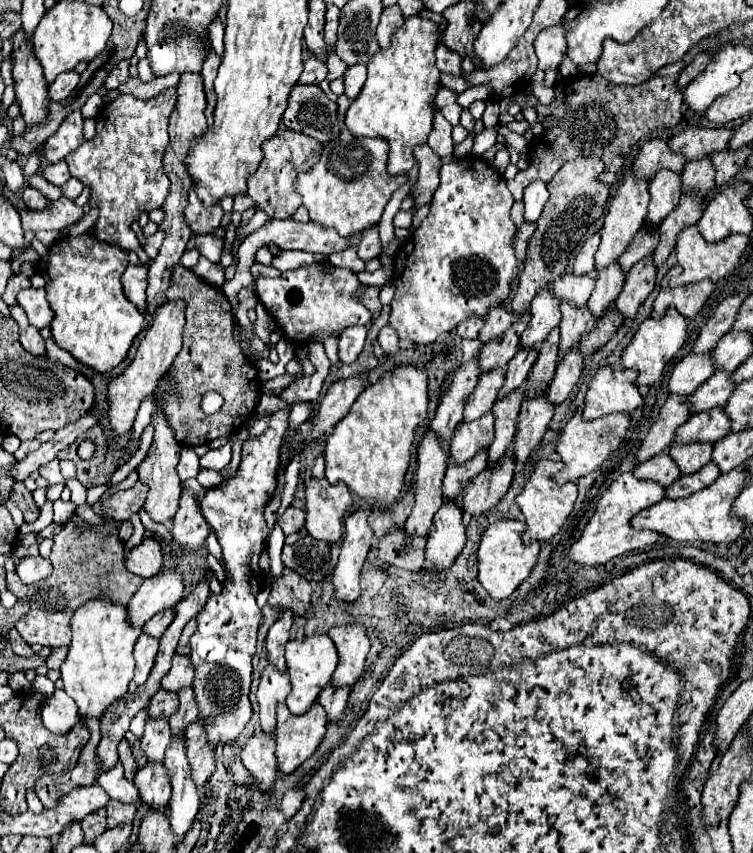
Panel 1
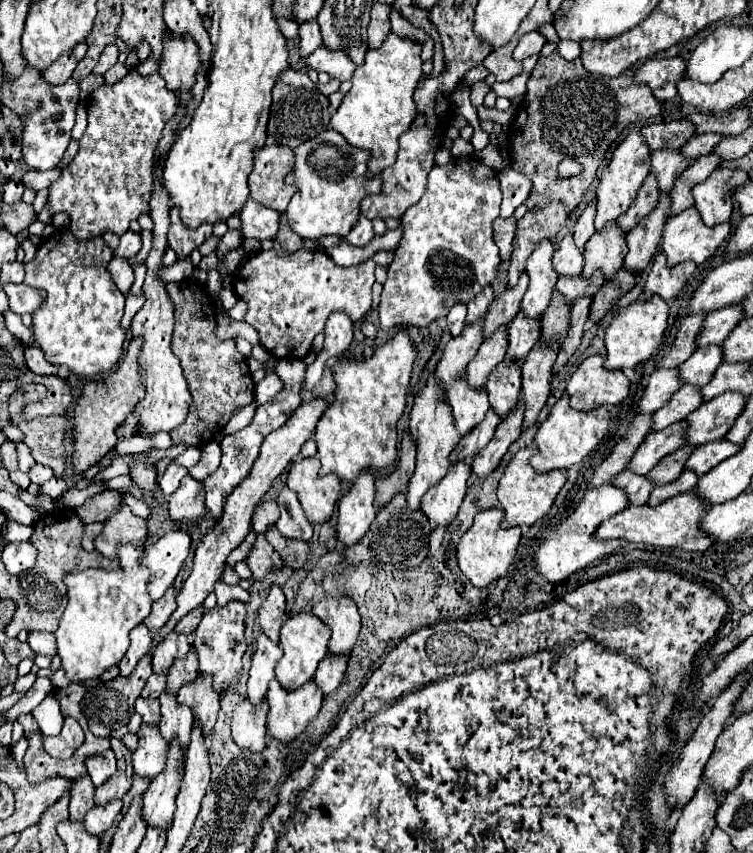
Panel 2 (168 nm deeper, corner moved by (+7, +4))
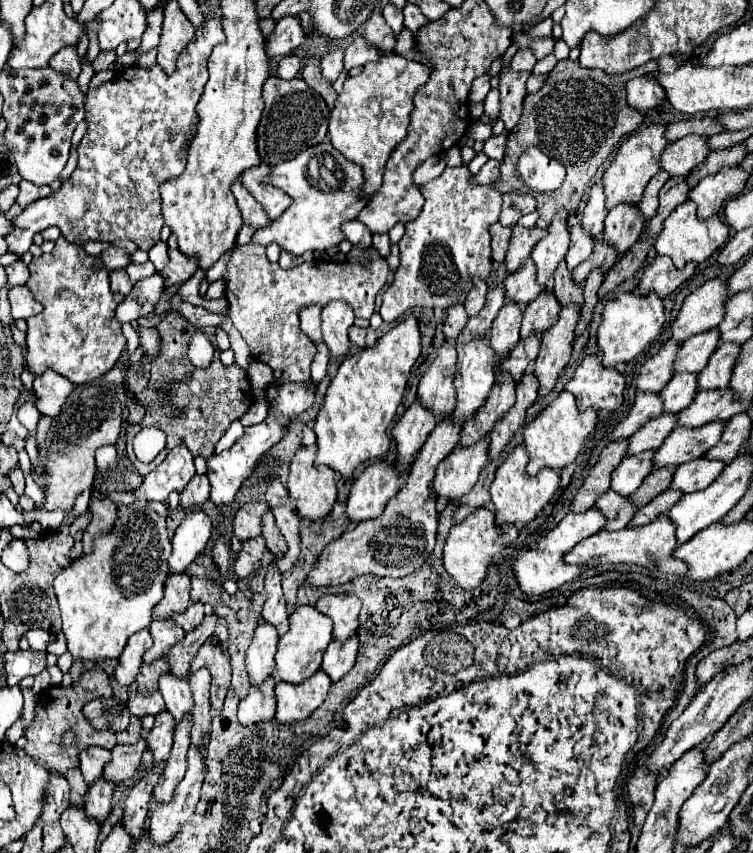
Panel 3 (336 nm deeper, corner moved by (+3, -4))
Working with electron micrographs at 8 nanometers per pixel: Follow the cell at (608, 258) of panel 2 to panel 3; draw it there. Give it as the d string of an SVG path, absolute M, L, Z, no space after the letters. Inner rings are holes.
M616 206L606 216L604 228L604 244L614 248L620 256L624 256L642 236L644 218L638 214L636 206Z

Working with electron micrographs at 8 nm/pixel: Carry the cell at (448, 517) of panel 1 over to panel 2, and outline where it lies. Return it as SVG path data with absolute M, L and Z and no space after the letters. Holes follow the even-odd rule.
M456 462L448 470L448 474L426 492L426 498L422 498L420 508L432 524L450 526L464 500L470 478L472 478L470 464Z

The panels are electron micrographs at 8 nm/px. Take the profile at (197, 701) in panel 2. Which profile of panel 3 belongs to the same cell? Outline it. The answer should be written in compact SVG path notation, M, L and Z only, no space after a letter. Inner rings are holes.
M210 640L204 642L204 646L198 650L198 656L194 658L190 670L196 672L200 668L208 668L212 674L212 686L210 686L210 706L214 714L222 712L222 704L230 686L230 662L222 654L220 646L214 646Z

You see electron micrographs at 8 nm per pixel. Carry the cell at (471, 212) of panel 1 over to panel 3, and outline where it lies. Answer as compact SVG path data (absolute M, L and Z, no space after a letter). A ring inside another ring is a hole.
M466 166L444 168L444 172L422 186L426 204L418 218L406 222L406 232L400 240L400 266L394 274L394 282L384 294L380 316L384 322L400 320L412 308L444 308L464 304L468 292L474 288L474 278L486 280L492 272L492 246L490 226L498 222L502 210L502 192L492 184L470 182L472 172Z

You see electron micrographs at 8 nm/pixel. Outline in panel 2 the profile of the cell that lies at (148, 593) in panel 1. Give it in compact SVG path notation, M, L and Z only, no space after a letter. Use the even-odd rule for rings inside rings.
M182 528L166 532L156 544L146 546L146 556L142 558L142 564L152 572L148 586L152 600L162 598L164 592L174 584L188 552L190 534Z

